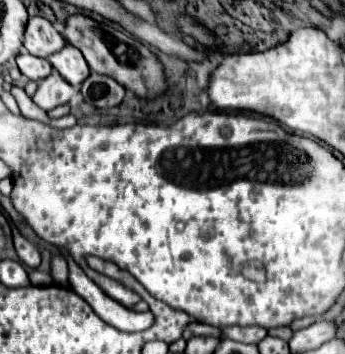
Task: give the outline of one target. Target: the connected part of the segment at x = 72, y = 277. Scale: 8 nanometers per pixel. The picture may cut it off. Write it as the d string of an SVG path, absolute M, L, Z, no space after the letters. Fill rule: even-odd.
M61 251L63 257L69 263L69 283L71 289L75 293L79 293L79 297L83 297L91 309L109 325L121 329L121 331L143 331L147 327L151 327L153 323L153 313L139 313L139 311L131 311L127 307L123 307L121 303L115 303L111 297L107 297L85 273L83 269L79 269L79 265L67 255L67 251Z

